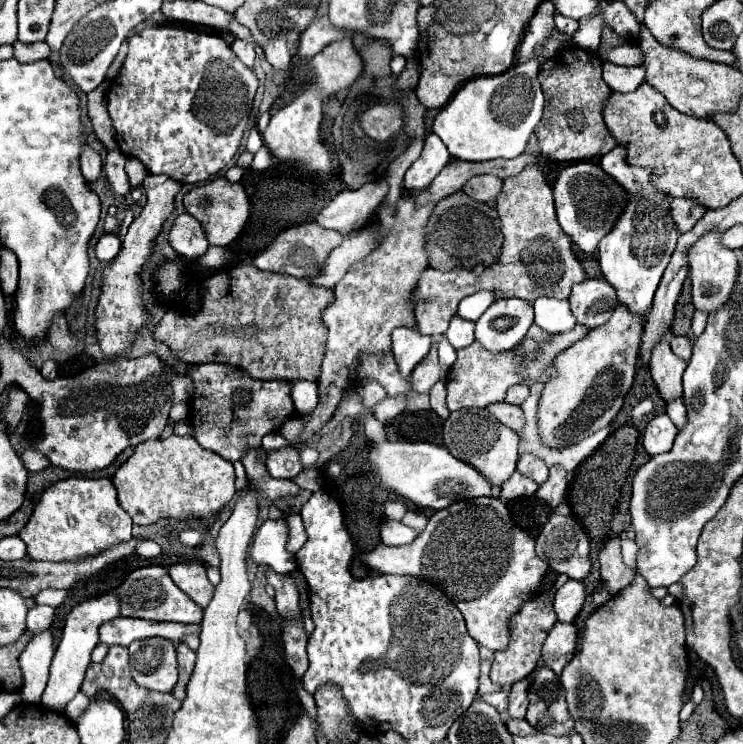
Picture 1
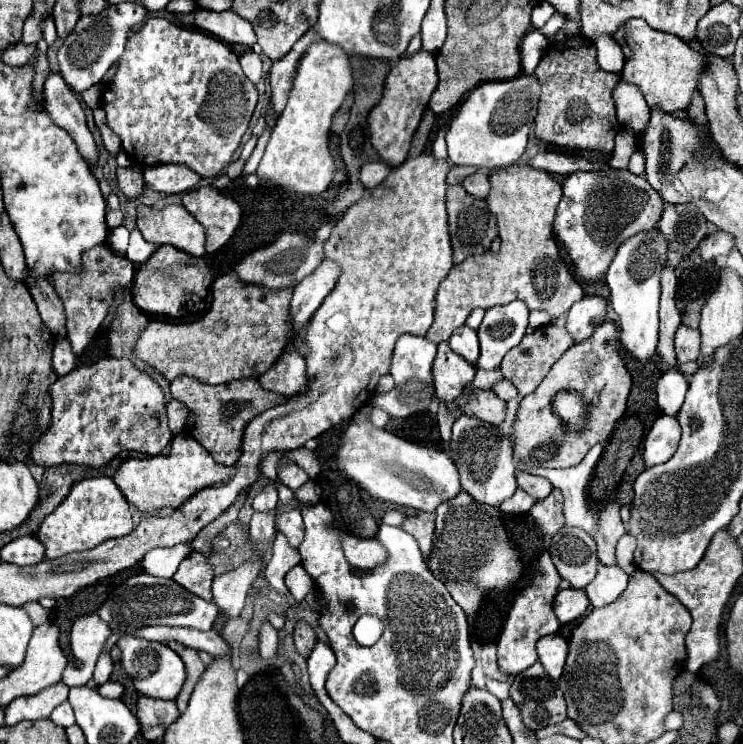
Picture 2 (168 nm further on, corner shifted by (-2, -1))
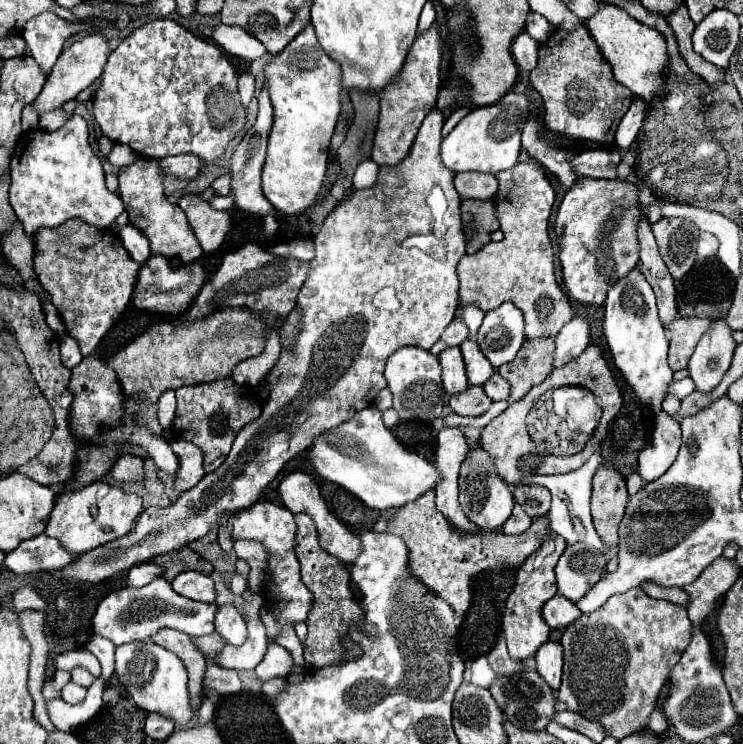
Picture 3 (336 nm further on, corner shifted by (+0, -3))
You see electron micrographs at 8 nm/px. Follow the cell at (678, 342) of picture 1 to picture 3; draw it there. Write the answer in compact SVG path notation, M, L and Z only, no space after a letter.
M677 317L667 327L667 337L671 341L669 347L669 367L673 371L687 369L689 357L693 355L695 345L703 337L703 333L711 327L711 319L701 317Z

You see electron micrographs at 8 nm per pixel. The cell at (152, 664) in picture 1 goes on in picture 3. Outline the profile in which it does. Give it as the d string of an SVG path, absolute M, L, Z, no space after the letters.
M151 641L119 645L115 651L115 675L127 687L137 707L141 707L143 711L159 713L171 719L175 725L187 725L195 717L187 691L185 667L181 659L177 659L171 651L165 651Z

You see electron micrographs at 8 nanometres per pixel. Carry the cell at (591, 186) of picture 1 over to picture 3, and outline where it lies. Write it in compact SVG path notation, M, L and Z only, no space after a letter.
M583 177L581 183L577 183L577 187L569 189L559 205L557 211L557 219L555 219L555 233L557 233L557 241L559 241L559 259L561 259L561 267L563 267L563 281L567 287L567 295L583 305L603 305L609 287L613 287L619 279L623 279L629 271L635 269L637 265L637 235L633 235L633 223L637 223L637 211L643 211L643 207L639 205L639 191L635 185L627 183L627 181L619 181L619 179L593 179L593 177Z

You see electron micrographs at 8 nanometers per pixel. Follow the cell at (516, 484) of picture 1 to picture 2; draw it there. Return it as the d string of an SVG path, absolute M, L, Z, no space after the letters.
M517 489L513 497L505 499L501 503L501 511L503 513L527 513L531 507L535 505L535 497L531 497L529 493L525 493L523 489Z

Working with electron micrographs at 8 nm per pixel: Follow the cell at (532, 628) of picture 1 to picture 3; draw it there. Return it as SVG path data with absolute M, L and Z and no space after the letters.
M547 531L545 539L541 541L539 549L533 551L523 565L517 571L515 577L515 587L511 591L511 595L507 597L505 603L505 613L503 613L503 633L507 639L507 647L509 647L509 655L513 659L527 659L533 657L535 651L549 639L549 627L547 623L541 619L541 607L553 597L557 595L557 583L555 583L555 565L559 561L559 557L563 555L567 543L565 539L561 539L561 535Z

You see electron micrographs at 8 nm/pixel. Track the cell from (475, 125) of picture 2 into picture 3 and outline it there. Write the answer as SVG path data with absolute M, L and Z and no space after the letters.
M509 91L507 95L503 95L499 103L475 107L441 141L441 161L453 173L463 173L463 171L499 173L499 171L511 169L519 161L521 129L525 125L527 111L529 111L527 97L515 91Z

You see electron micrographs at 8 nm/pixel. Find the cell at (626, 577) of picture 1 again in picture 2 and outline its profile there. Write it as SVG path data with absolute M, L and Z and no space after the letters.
M607 503L599 513L599 533L595 535L597 557L603 565L617 565L615 545L625 531L627 529L621 523L617 503Z

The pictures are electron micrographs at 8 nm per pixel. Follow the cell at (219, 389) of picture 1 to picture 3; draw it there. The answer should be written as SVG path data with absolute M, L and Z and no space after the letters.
M217 379L211 383L181 387L175 391L177 395L177 411L173 419L173 431L179 439L191 441L203 453L205 473L215 471L231 451L231 443L235 435L251 421L261 415L261 403L253 389L237 385L233 379Z

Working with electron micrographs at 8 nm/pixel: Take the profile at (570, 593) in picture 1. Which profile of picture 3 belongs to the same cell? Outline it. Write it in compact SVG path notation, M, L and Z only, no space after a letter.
M555 595L551 597L545 605L543 605L543 621L551 627L551 629L561 629L567 627L569 623L573 623L575 619L581 617L581 611L575 603L571 603L569 599Z

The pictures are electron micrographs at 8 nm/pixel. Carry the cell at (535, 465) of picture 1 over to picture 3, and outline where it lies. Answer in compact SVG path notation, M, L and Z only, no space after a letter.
M515 485L515 503L519 503L531 519L539 519L549 513L551 495L541 485Z

